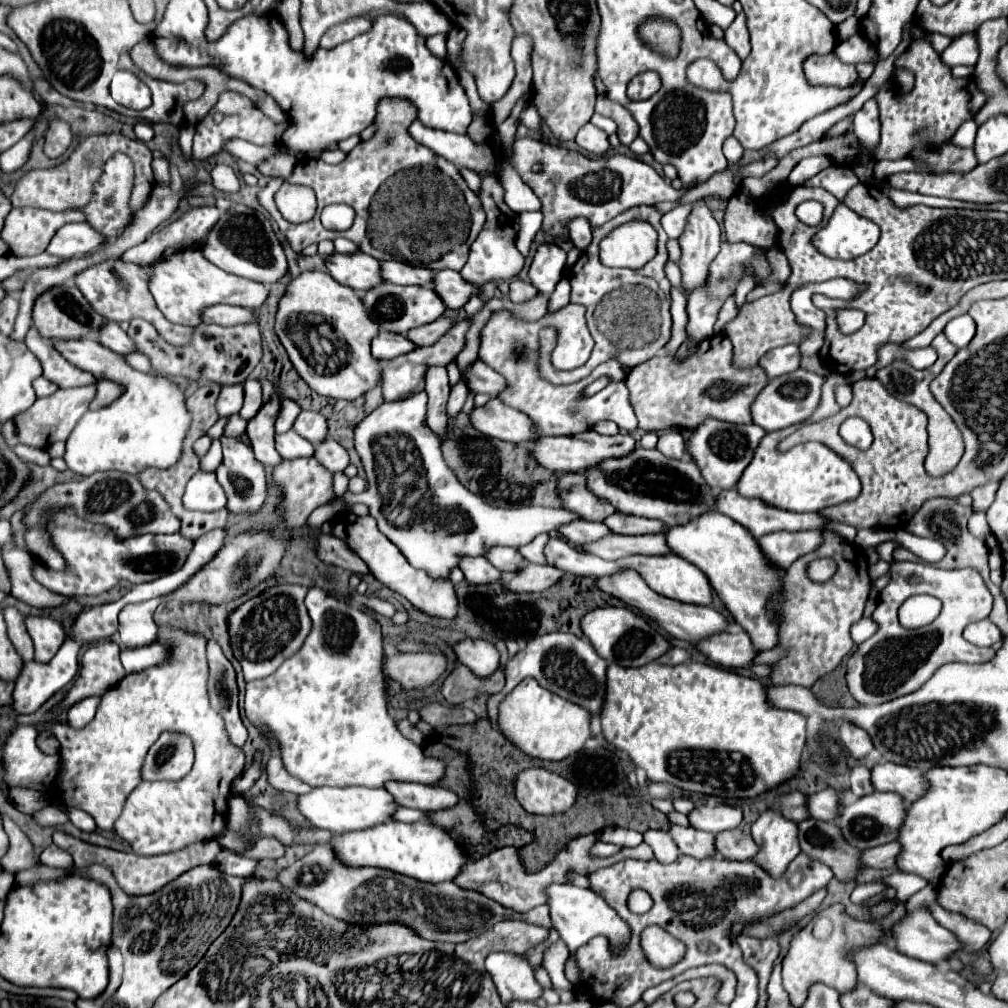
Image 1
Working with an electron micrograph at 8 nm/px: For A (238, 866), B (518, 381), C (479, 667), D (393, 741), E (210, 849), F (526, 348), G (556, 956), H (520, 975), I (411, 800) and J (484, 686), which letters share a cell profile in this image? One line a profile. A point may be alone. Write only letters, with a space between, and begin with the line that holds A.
A
B F
C
D
E
G
H
I
J

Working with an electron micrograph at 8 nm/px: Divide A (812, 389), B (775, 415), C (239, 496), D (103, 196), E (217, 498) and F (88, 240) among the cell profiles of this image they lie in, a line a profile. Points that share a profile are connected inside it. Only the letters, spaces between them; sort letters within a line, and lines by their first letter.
A B
C
D
E
F

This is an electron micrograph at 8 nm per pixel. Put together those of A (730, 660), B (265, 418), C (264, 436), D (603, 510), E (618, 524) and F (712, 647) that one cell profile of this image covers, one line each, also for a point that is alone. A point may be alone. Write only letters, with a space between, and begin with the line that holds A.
A F
B C
D
E

